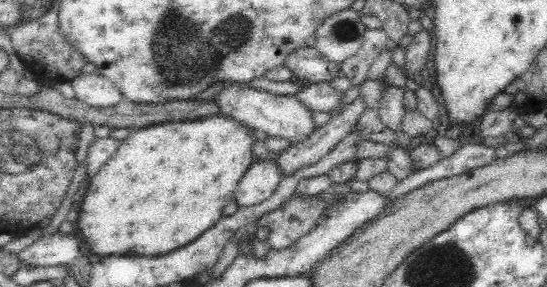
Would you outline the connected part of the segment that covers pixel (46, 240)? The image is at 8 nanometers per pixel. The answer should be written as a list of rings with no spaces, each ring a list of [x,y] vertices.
[[[55,232],[46,234],[17,254],[17,259],[26,261],[30,266],[48,267],[69,266],[81,256],[80,238],[69,233]]]

